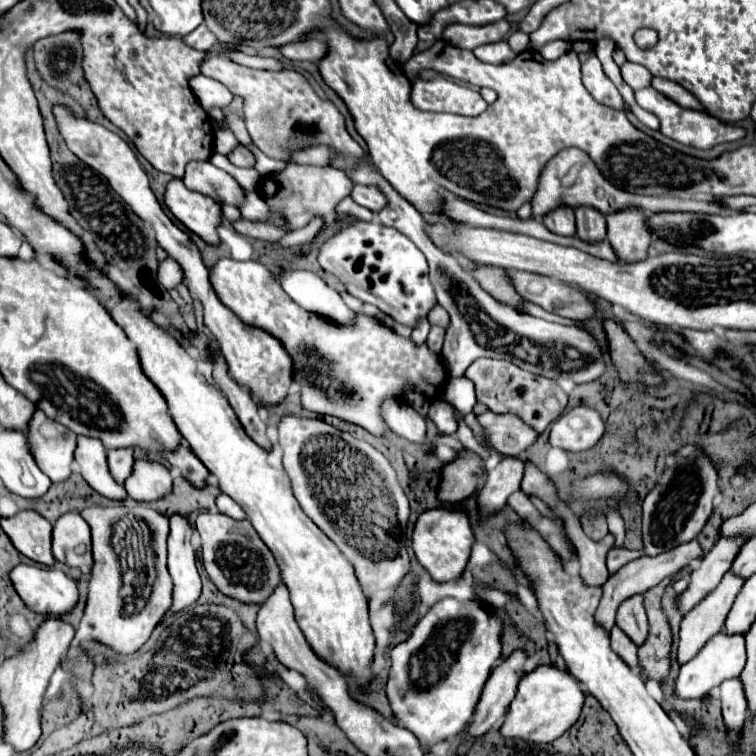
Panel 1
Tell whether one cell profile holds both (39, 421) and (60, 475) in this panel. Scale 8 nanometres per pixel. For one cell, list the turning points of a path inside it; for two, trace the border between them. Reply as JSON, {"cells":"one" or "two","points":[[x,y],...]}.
{"cells":"one","points":[[33,433]]}

